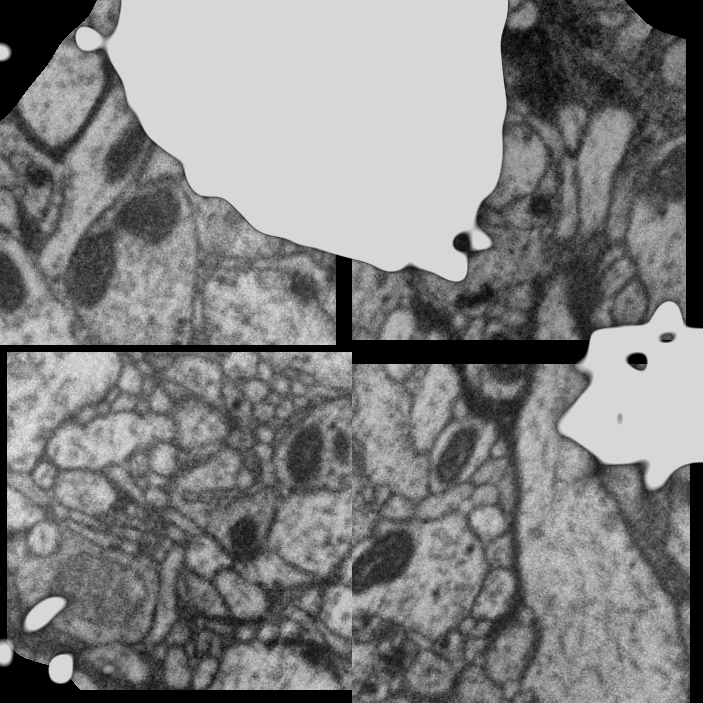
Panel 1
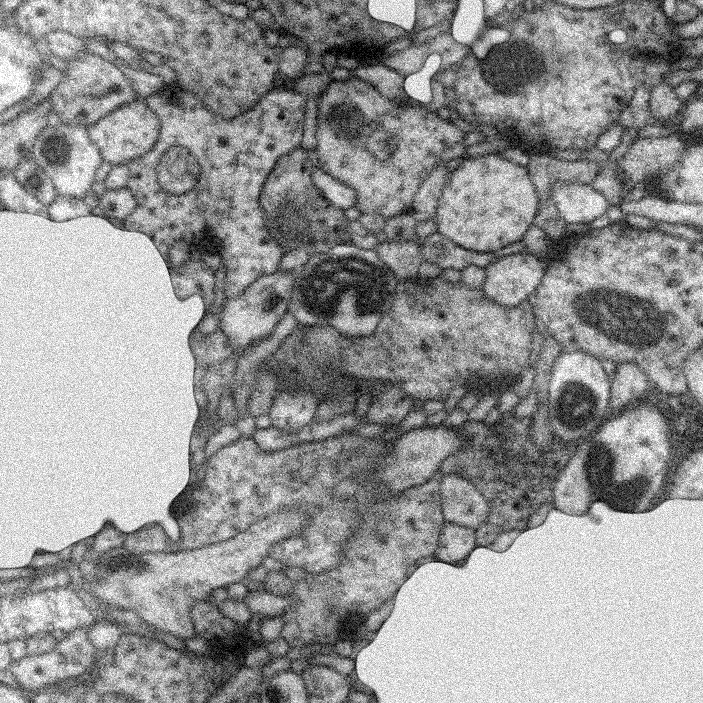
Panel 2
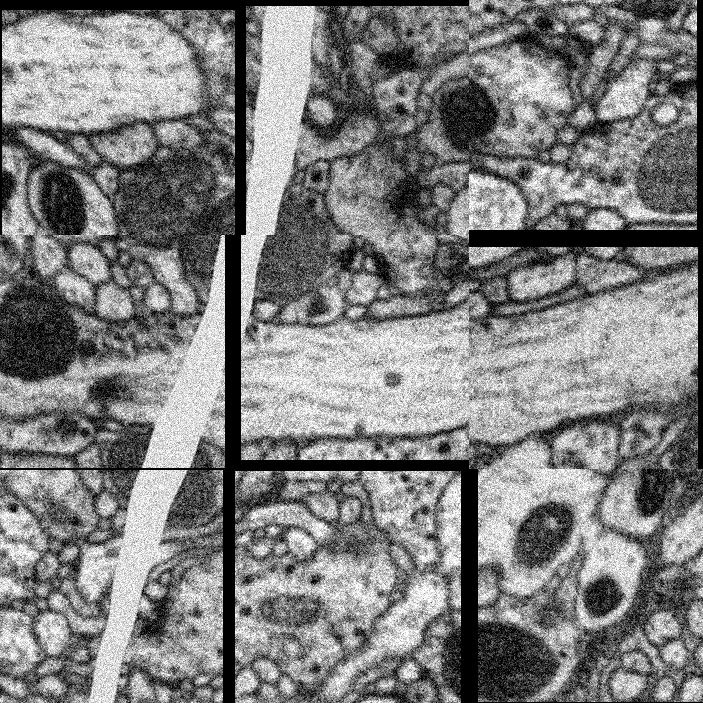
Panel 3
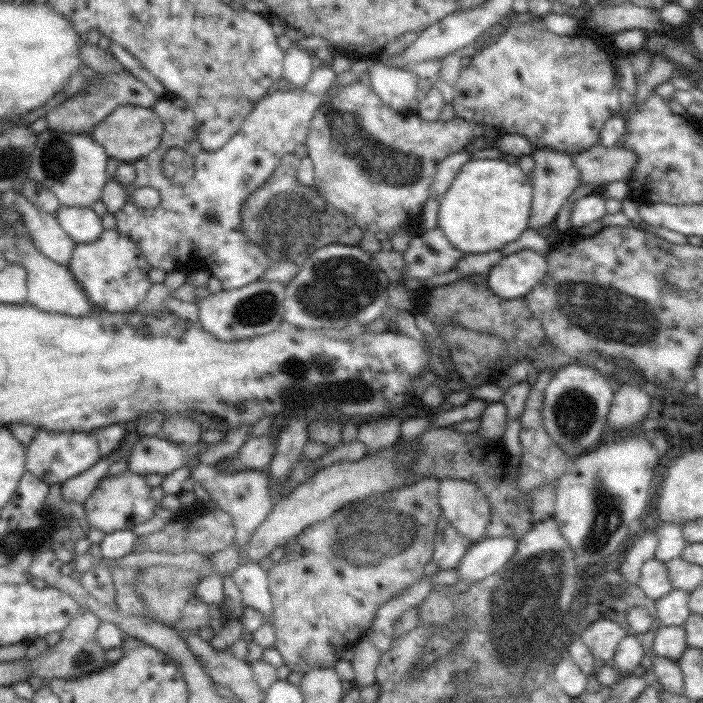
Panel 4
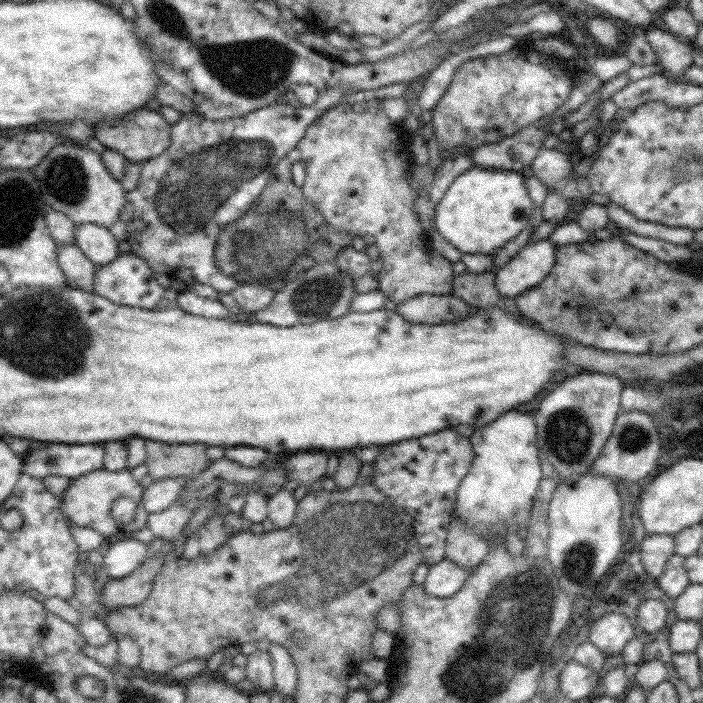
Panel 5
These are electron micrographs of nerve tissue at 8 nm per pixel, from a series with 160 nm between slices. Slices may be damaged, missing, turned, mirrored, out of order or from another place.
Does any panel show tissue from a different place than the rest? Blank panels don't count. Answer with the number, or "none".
1

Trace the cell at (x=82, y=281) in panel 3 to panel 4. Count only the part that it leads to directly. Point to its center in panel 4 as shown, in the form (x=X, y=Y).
(x=49, y=236)

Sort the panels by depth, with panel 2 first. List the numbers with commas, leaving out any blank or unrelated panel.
2, 4, 5, 3

